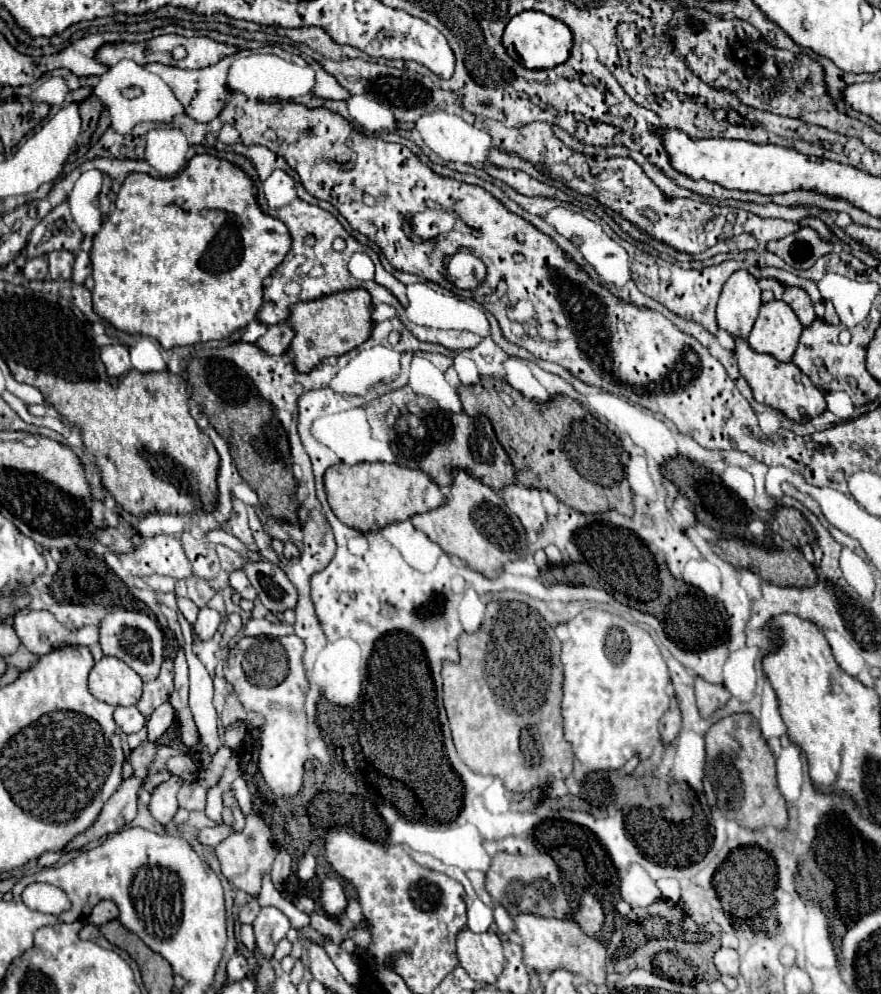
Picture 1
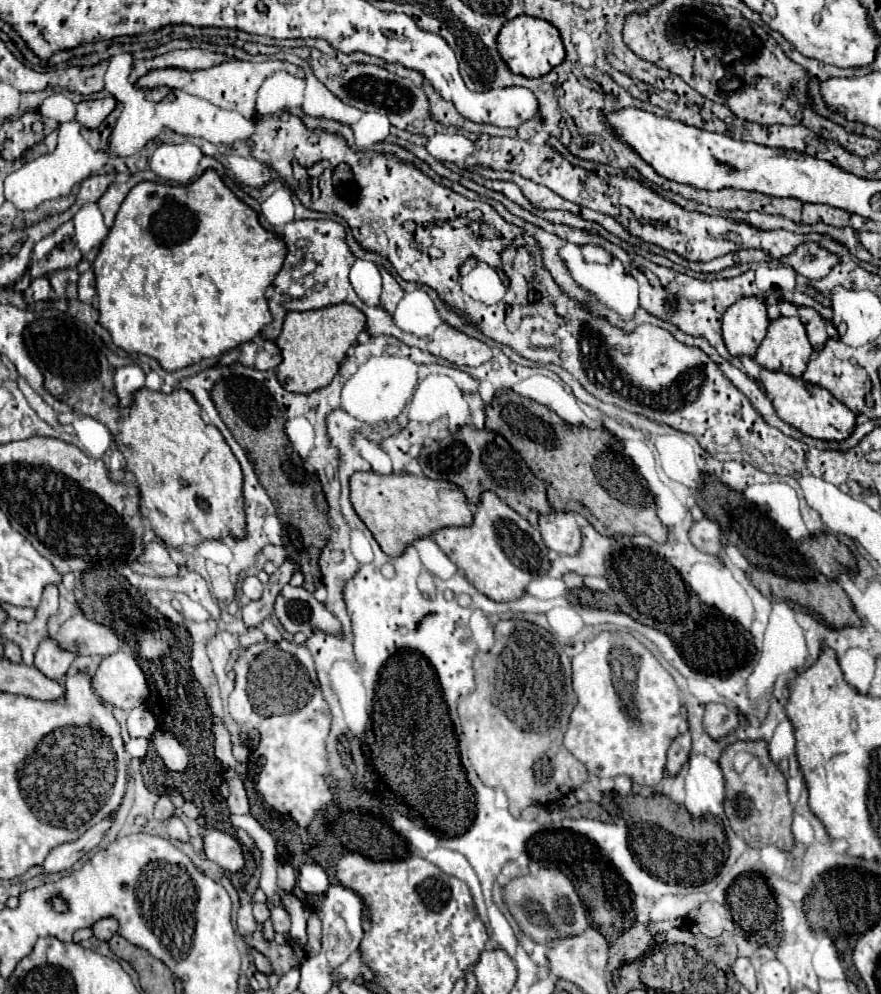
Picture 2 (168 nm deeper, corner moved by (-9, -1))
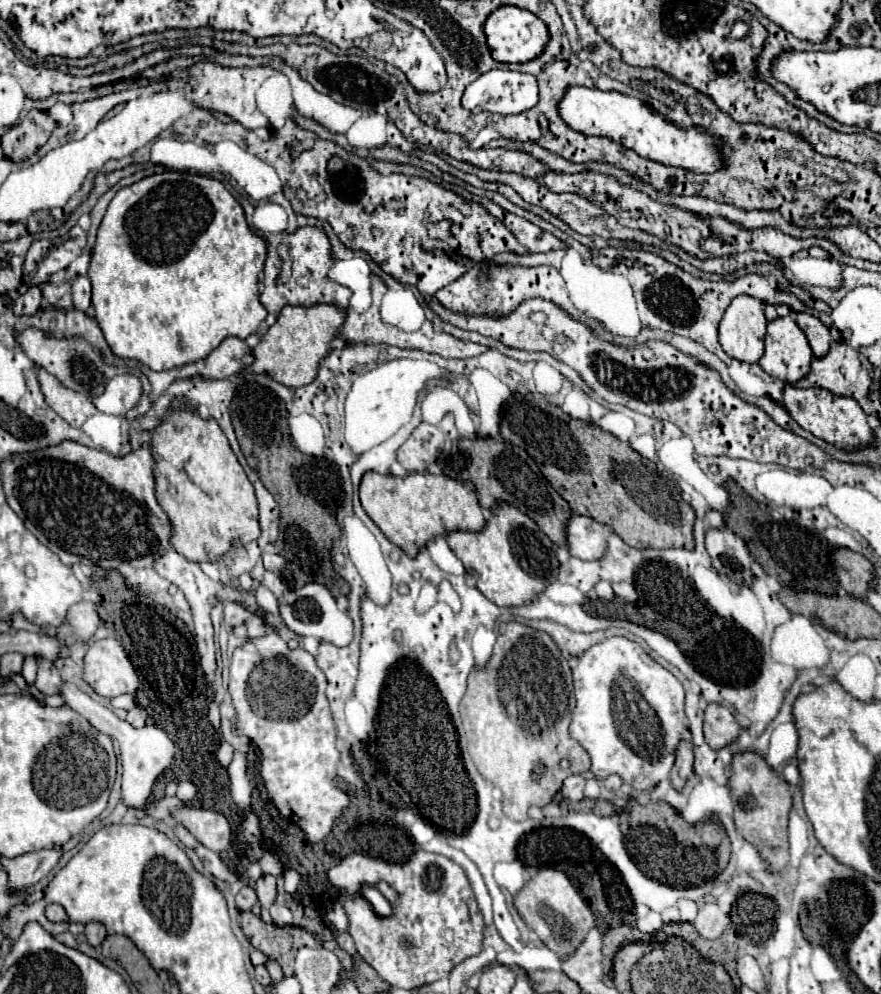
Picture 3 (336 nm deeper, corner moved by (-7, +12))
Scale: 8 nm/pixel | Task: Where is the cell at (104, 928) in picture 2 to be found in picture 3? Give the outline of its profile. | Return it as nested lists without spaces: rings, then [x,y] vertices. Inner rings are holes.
[[[90,921],[86,925],[84,933],[86,933],[90,945],[100,945],[104,941],[104,937],[106,937],[106,927],[102,923],[98,923],[98,921]]]

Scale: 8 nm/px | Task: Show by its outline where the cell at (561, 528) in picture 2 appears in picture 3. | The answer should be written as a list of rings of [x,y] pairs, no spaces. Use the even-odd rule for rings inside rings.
[[[572,515],[566,523],[566,547],[568,553],[578,559],[598,559],[604,553],[606,529],[592,517]]]

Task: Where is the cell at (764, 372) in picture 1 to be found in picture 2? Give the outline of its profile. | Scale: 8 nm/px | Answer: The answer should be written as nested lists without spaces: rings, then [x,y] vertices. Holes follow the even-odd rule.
[[[762,370],[760,382],[768,390],[768,398],[774,404],[778,416],[786,424],[800,430],[804,436],[828,442],[844,442],[852,436],[856,428],[856,414],[848,406],[838,402],[828,390],[822,390],[820,386],[806,386],[802,378],[790,378],[788,374],[778,374],[770,370]]]

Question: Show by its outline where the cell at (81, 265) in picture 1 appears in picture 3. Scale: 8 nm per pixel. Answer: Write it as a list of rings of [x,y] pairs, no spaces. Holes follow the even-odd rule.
[[[76,275],[72,283],[72,297],[74,297],[74,307],[80,311],[86,311],[90,307],[90,279],[86,275]]]

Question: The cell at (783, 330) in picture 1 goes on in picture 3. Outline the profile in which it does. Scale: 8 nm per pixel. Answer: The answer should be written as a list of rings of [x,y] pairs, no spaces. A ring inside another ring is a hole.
[[[792,315],[768,323],[766,347],[758,365],[778,381],[796,383],[810,371],[814,353]]]

